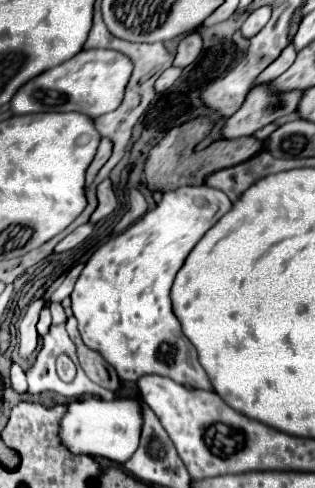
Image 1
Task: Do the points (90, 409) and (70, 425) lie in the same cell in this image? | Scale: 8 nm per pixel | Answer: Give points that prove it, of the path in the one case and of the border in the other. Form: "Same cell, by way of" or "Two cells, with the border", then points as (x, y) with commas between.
Same cell, by way of (78, 414)

